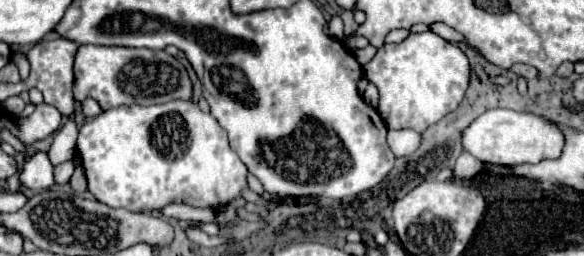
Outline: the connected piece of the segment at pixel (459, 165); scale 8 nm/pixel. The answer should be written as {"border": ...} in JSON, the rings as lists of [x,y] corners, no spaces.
{"border":[[[463,152],[463,154],[457,158],[453,172],[455,172],[455,178],[457,178],[457,180],[469,180],[469,178],[473,178],[477,172],[481,172],[483,166],[485,166],[485,164],[483,164],[481,160],[477,160],[475,156],[471,156],[469,152]]]}

